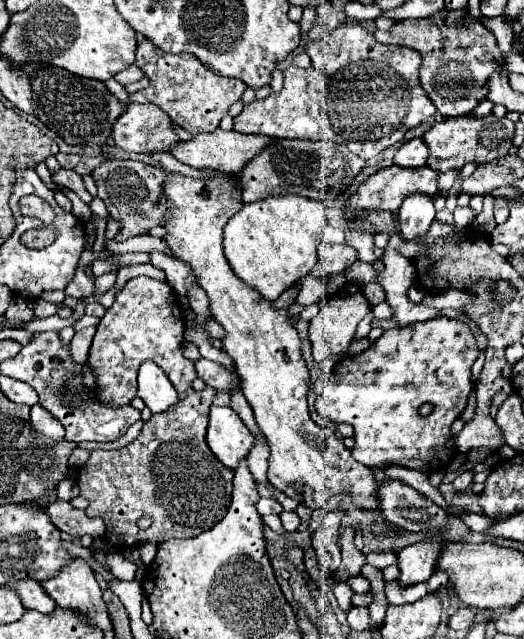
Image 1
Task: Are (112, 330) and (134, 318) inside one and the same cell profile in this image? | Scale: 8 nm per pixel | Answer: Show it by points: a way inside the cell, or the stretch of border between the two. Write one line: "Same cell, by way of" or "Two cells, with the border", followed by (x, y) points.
Same cell, by way of (123, 321)

